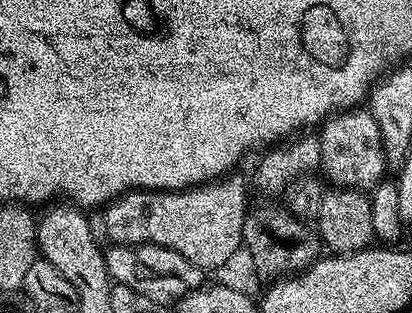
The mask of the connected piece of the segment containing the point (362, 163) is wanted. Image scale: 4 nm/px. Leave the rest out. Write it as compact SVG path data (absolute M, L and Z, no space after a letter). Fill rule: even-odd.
M346 108L334 113L326 118L320 127L319 137L321 139L320 169L325 170L334 187L371 192L377 187L379 179L386 175L384 174L387 168L385 149L381 147L379 124L375 124L372 110Z

